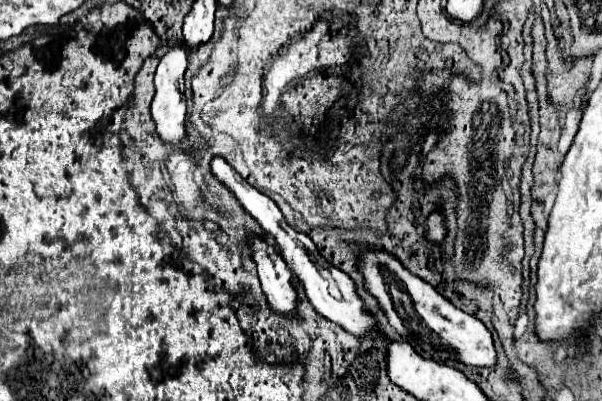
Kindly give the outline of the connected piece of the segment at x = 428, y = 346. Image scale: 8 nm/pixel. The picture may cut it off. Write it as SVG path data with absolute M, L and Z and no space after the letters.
M364 252L360 272L366 280L368 292L380 302L392 328L418 350L434 356L438 362L460 360L466 366L492 366L496 364L496 350L490 330L474 316L458 310L428 282L410 274L394 256L386 252Z

